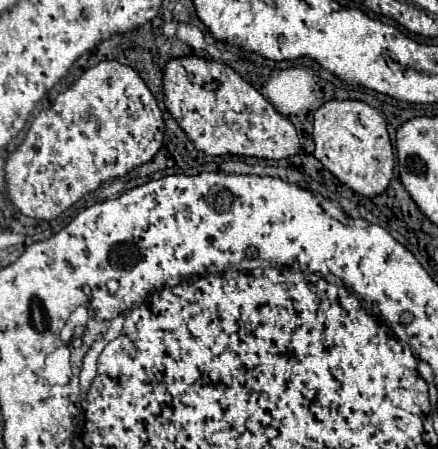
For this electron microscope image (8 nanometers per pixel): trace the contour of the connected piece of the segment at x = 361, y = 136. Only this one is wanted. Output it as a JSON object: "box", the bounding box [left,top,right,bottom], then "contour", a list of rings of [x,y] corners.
{"box":[314,101,394,197],"contour":[[[328,101],[314,115],[316,159],[344,185],[364,197],[386,191],[394,171],[394,153],[384,117],[362,101]]]}

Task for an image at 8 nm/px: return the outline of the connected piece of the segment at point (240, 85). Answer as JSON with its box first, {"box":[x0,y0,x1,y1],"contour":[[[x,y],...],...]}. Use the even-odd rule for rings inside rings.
{"box":[164,57,298,159],"contour":[[[202,57],[174,59],[166,65],[164,93],[166,109],[180,123],[196,149],[206,155],[286,159],[298,153],[294,125],[224,63]],[[228,73],[232,73],[232,81],[228,81]]]}

